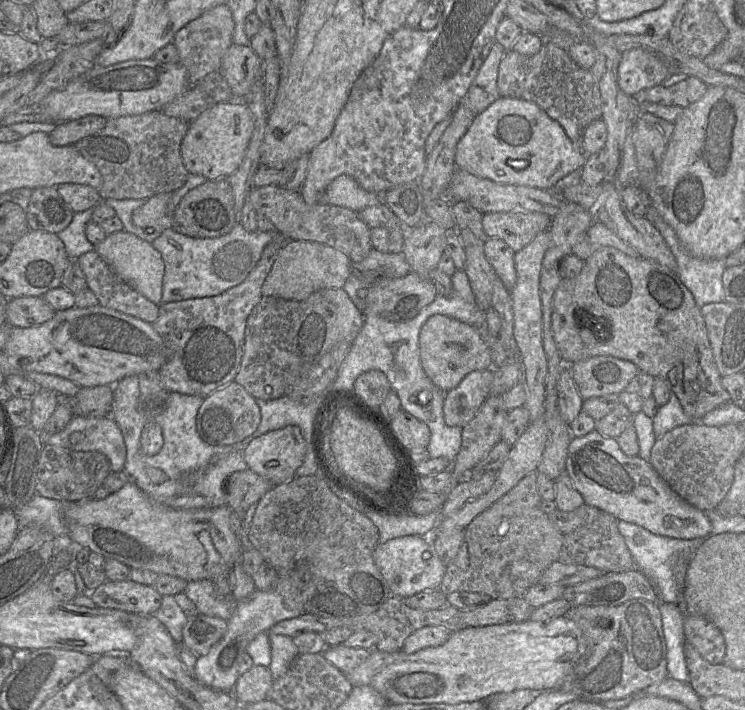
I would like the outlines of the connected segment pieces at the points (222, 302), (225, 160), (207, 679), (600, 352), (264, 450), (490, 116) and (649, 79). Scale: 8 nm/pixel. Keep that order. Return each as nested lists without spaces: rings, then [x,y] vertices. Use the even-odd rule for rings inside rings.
[[[275,233],[247,277],[218,295],[160,304],[153,326],[167,349],[167,360],[159,370],[166,390],[204,398],[234,380],[243,356],[247,318],[261,299],[262,285],[279,251],[289,241]]]
[[[231,99],[212,105],[190,122],[181,143],[181,155],[189,173],[204,176],[207,180],[228,178],[240,166],[254,130],[254,116],[241,99]]]
[[[278,577],[276,585],[267,591],[255,590],[248,598],[238,602],[228,620],[223,638],[205,655],[198,656],[193,677],[206,687],[232,692],[239,677],[238,666],[248,644],[260,633],[267,633],[278,622],[305,613],[299,592],[299,577]]]
[[[604,247],[596,251],[584,261],[584,266],[576,277],[571,279],[561,278],[552,300],[551,326],[556,347],[564,363],[570,365],[574,362],[585,360],[594,356],[612,356],[630,361],[635,364],[640,371],[645,372],[654,378],[661,378],[667,381],[671,392],[678,397],[685,413],[693,421],[699,421],[709,412],[723,404],[729,403],[729,394],[722,386],[722,376],[720,375],[714,360],[705,321],[701,314],[700,307],[697,306],[692,293],[682,283],[678,274],[656,261],[642,257],[630,257],[613,247]],[[577,327],[579,329],[587,327],[590,329],[595,329],[596,335],[593,335],[595,342],[584,341],[580,336]]]
[[[293,425],[271,430],[254,438],[243,451],[248,468],[273,485],[280,485],[294,478],[297,468],[304,461],[305,454],[305,440],[300,429]]]
[[[499,97],[474,117],[455,154],[457,169],[496,183],[546,191],[552,191],[561,178],[582,168],[585,161],[586,155],[574,147],[562,126],[542,108],[532,102],[509,97]]]
[[[643,48],[622,52],[617,82],[621,90],[630,96],[661,85],[672,74],[670,65],[655,53]]]

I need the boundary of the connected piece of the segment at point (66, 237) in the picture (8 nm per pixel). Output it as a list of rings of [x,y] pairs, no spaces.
[[[93,208],[76,212],[71,223],[57,235],[64,243],[69,259],[76,260],[79,256],[95,250],[95,247],[88,241],[85,230],[90,222]]]

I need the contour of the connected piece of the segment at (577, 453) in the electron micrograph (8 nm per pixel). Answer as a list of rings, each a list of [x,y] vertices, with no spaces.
[[[596,429],[585,436],[572,437],[565,471],[585,504],[607,512],[617,520],[676,539],[707,537],[711,533],[711,523],[705,511],[676,494],[648,461],[640,456],[625,455],[614,438],[605,437]]]

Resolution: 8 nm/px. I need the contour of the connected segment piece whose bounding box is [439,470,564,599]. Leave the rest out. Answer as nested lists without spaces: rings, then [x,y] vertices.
[[[537,471],[525,475],[511,490],[488,509],[476,516],[464,530],[464,539],[457,555],[446,565],[439,590],[446,596],[457,591],[478,592],[492,599],[524,597],[531,587],[524,579],[513,578],[510,567],[519,561],[527,561],[546,570],[558,560],[564,535],[558,530],[548,514],[541,510],[541,497],[537,490]]]

